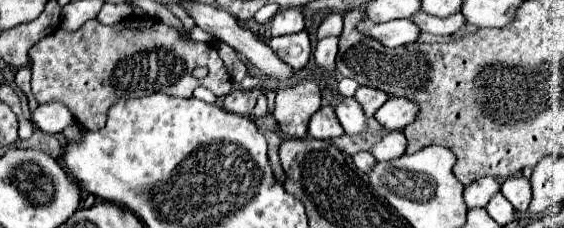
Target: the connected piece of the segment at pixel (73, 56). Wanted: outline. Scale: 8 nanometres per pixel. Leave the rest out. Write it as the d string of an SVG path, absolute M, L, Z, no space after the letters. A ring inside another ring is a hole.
M134 17L134 29L128 21L116 25L102 25L96 19L86 21L78 31L58 29L56 33L40 39L30 49L32 69L32 93L38 103L60 101L64 103L76 121L96 131L106 125L110 107L118 99L146 97L152 93L166 93L174 97L192 97L192 91L202 85L216 97L224 97L232 89L232 79L210 43L182 41L178 31L156 19ZM208 67L204 79L194 79L192 69ZM132 75L134 81L124 81Z

